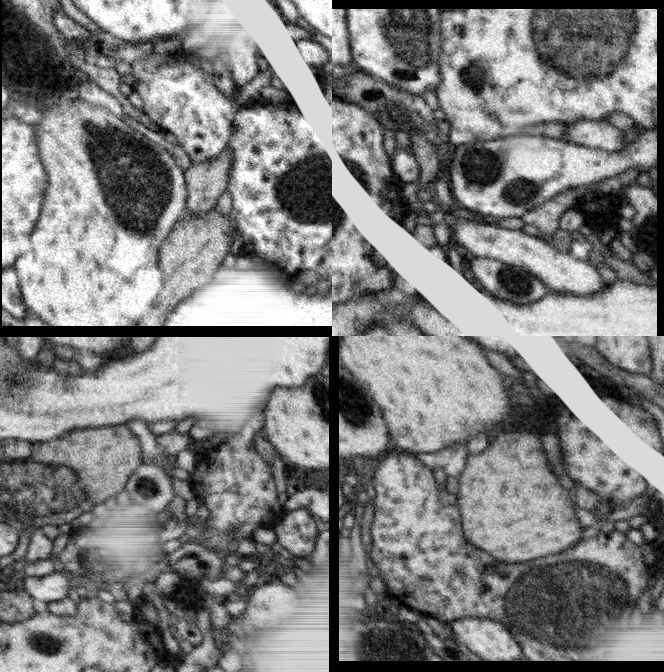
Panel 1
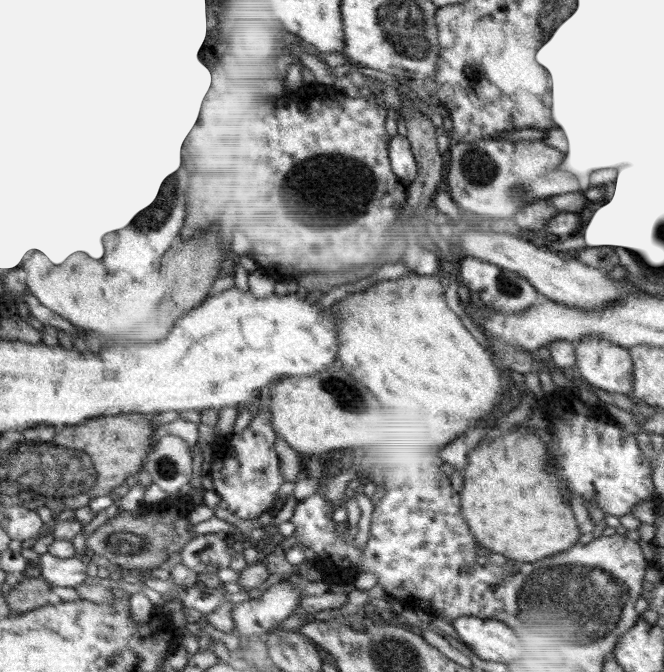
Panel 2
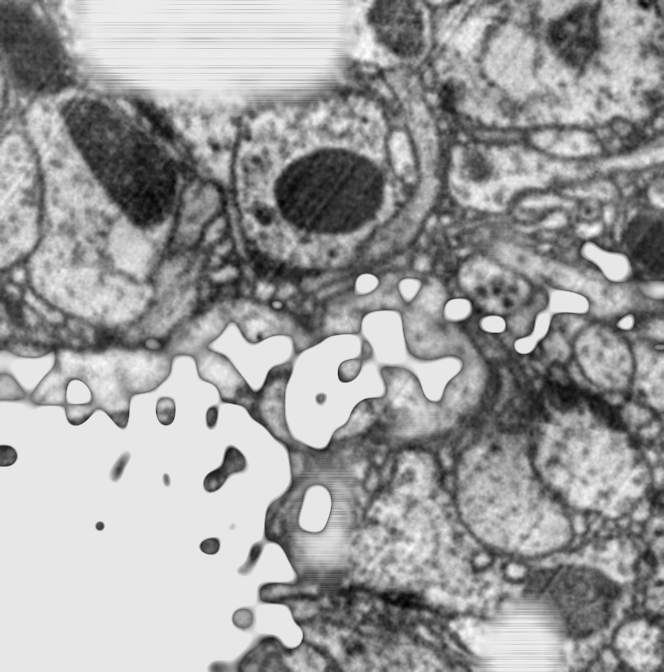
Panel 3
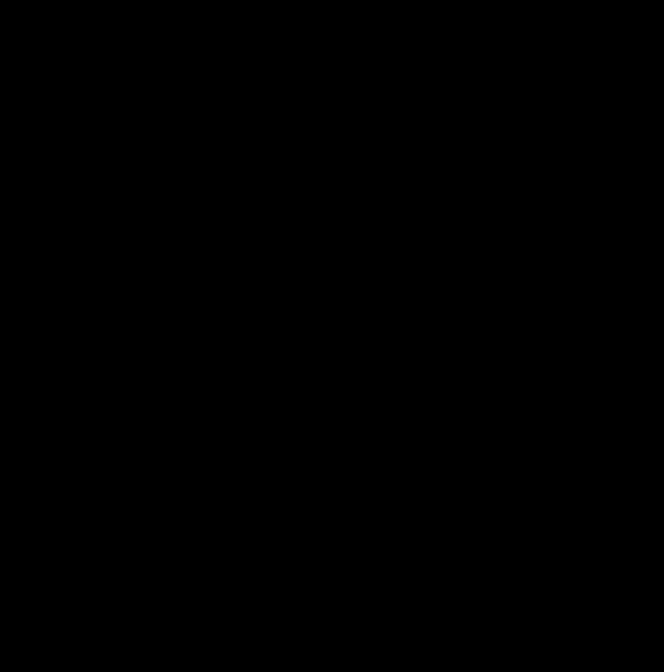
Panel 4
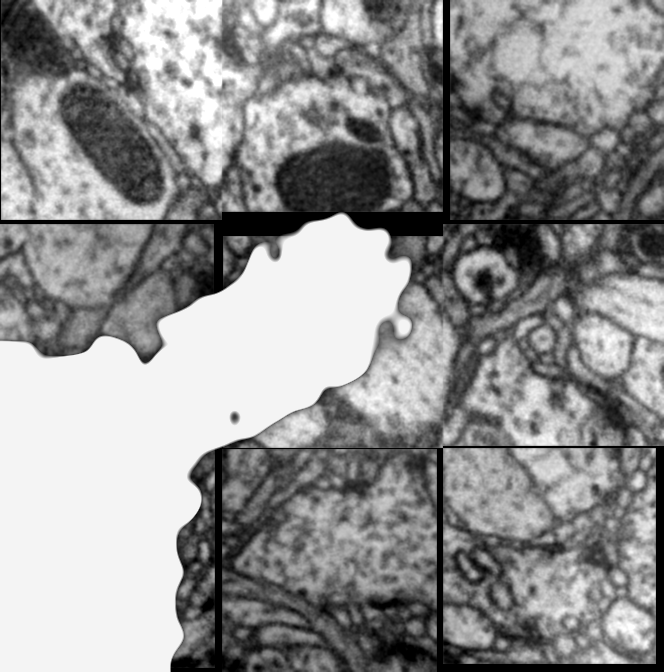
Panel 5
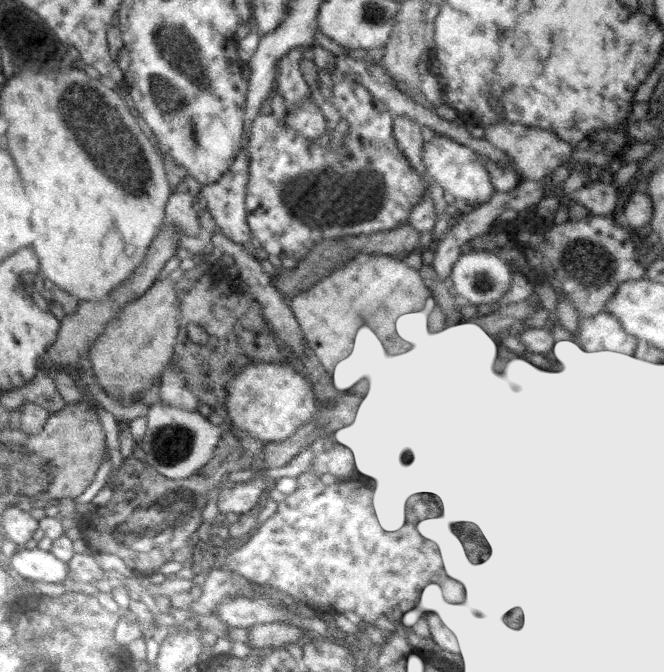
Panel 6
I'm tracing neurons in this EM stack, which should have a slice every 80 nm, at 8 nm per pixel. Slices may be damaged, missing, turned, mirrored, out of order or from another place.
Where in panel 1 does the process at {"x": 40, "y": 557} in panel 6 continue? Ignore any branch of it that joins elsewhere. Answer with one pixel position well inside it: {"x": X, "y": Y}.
{"x": 53, "y": 587}

